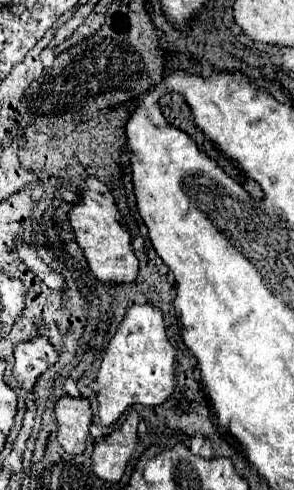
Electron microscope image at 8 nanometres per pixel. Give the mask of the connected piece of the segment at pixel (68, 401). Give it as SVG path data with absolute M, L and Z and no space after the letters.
M63 396L57 400L55 404L55 418L57 418L57 440L63 446L63 450L67 454L83 454L85 452L85 444L87 444L87 432L91 426L91 408L89 402L85 398L71 398L71 396Z

